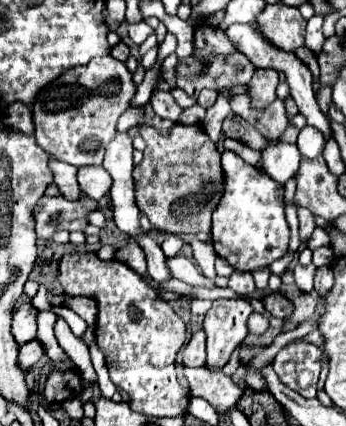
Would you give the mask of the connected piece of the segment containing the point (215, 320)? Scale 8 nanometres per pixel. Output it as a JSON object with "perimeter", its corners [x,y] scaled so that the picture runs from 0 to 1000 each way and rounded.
{"perimeter":[[[627,702],[598,730],[587,772],[598,782],[598,852],[604,862],[645,862],[673,819],[714,786],[714,744],[731,721],[702,702]]]}

